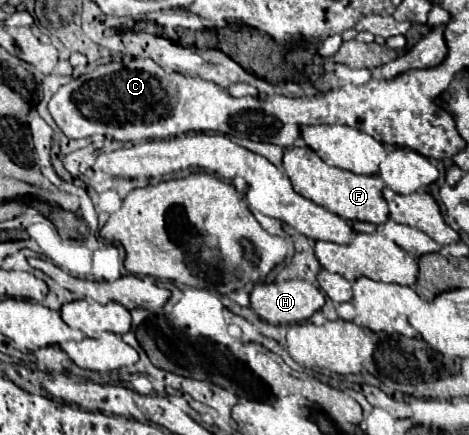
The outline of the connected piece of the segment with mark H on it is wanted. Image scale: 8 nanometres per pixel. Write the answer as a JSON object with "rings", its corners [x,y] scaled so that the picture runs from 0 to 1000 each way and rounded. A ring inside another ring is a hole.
{"rings":[[[610,644],[610,648],[576,648],[576,653],[546,653],[533,671],[537,713],[584,745],[635,745],[661,736],[670,717],[678,717],[695,694],[695,680],[678,657],[657,644]]]}

